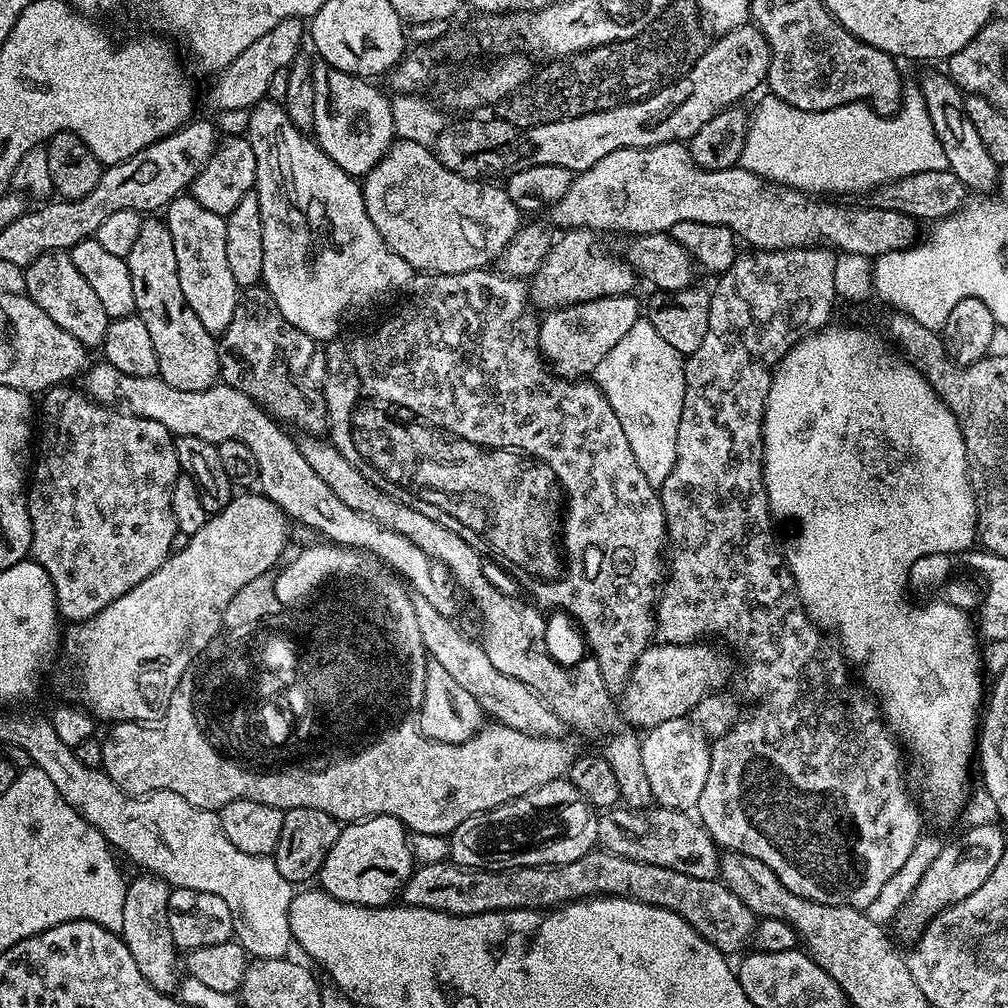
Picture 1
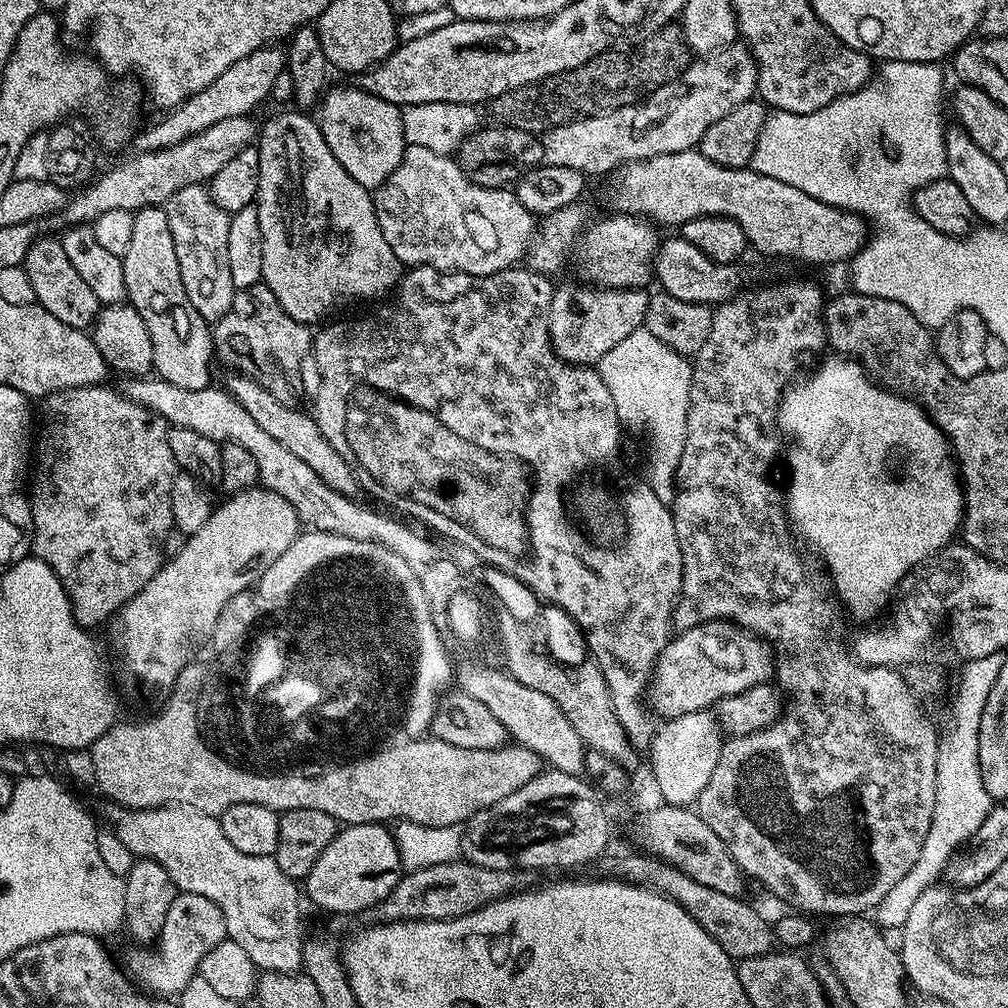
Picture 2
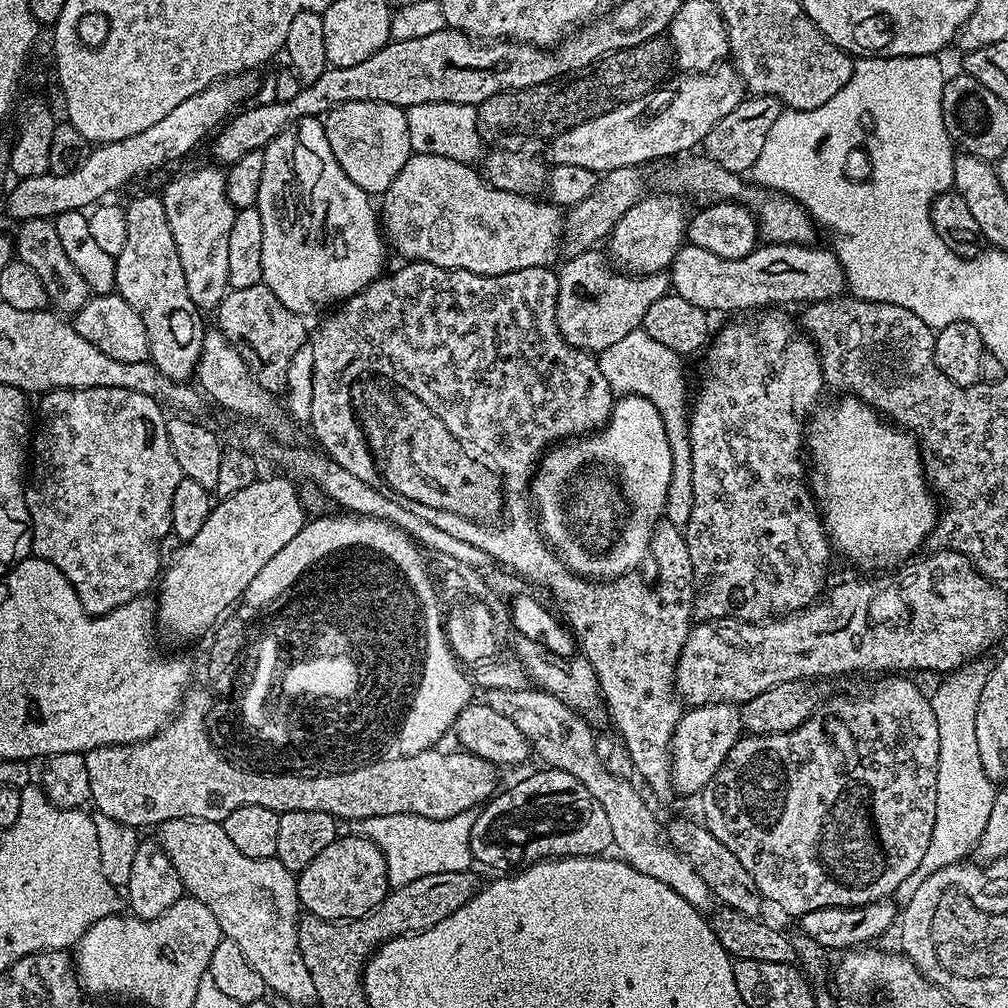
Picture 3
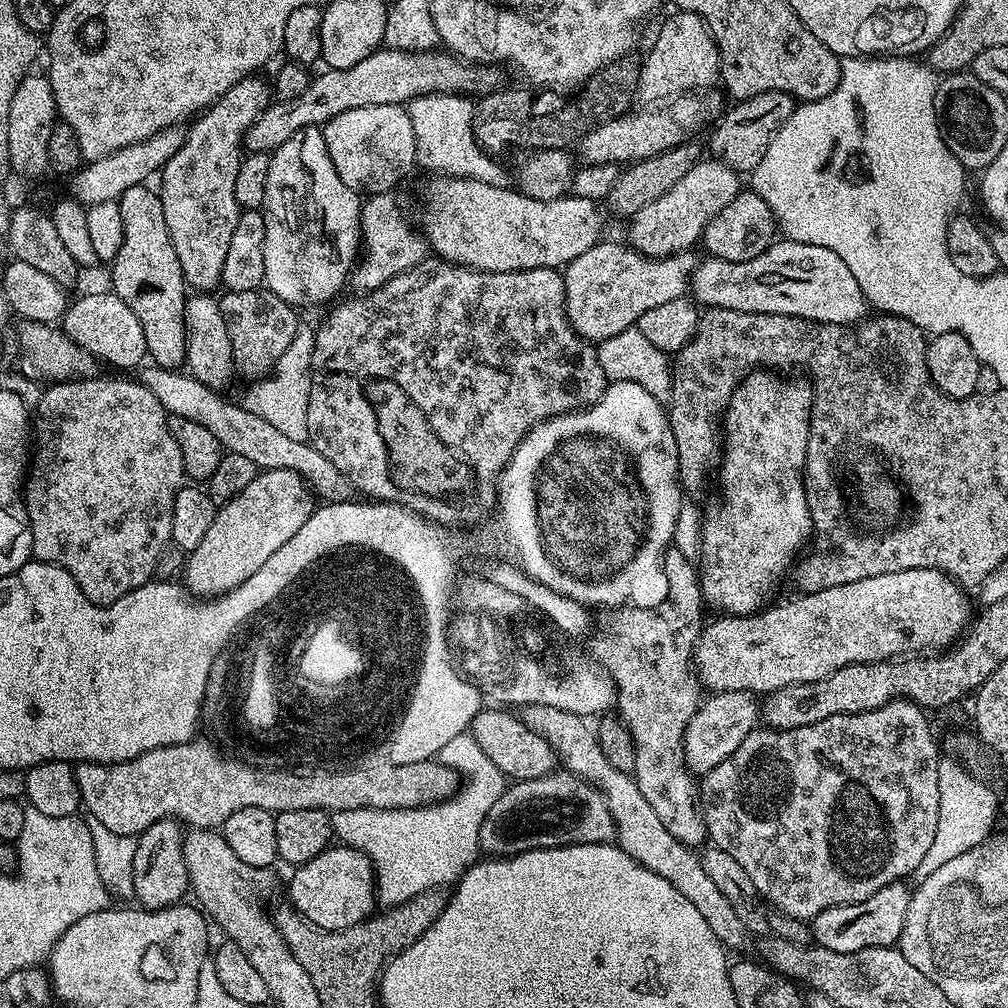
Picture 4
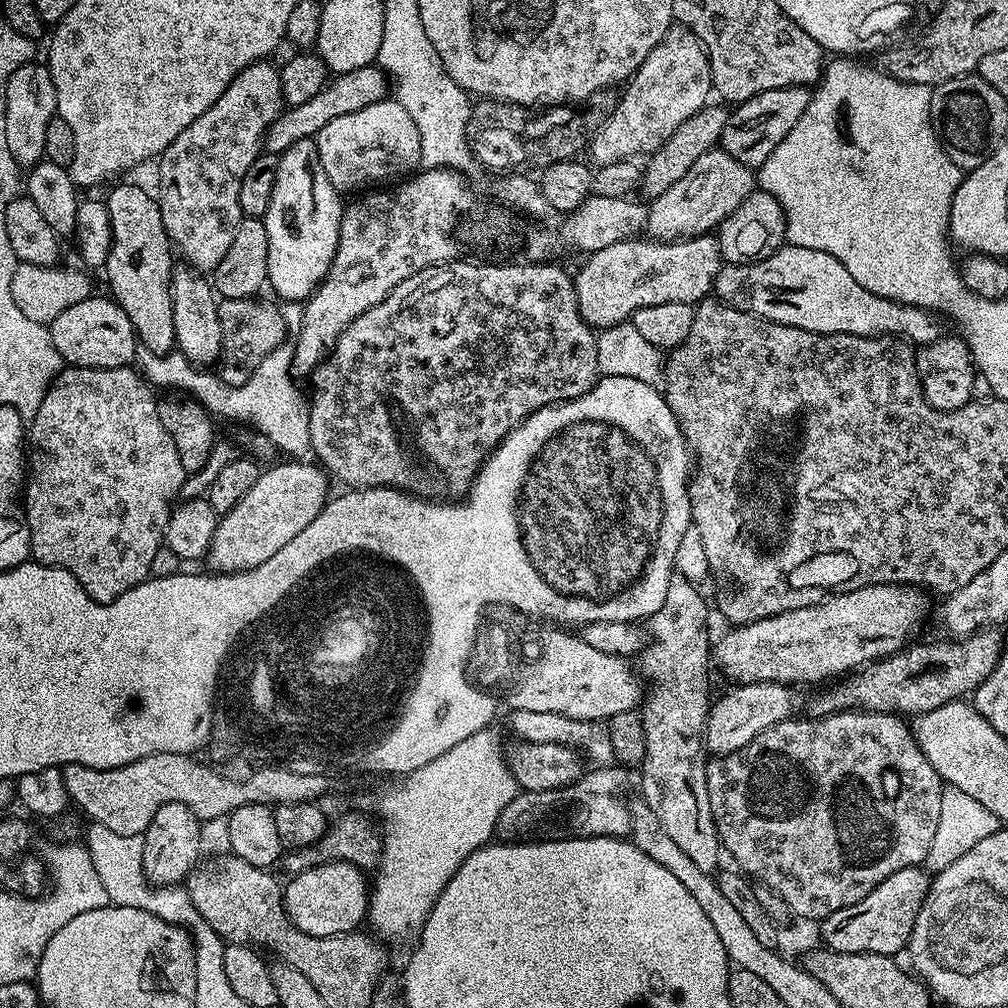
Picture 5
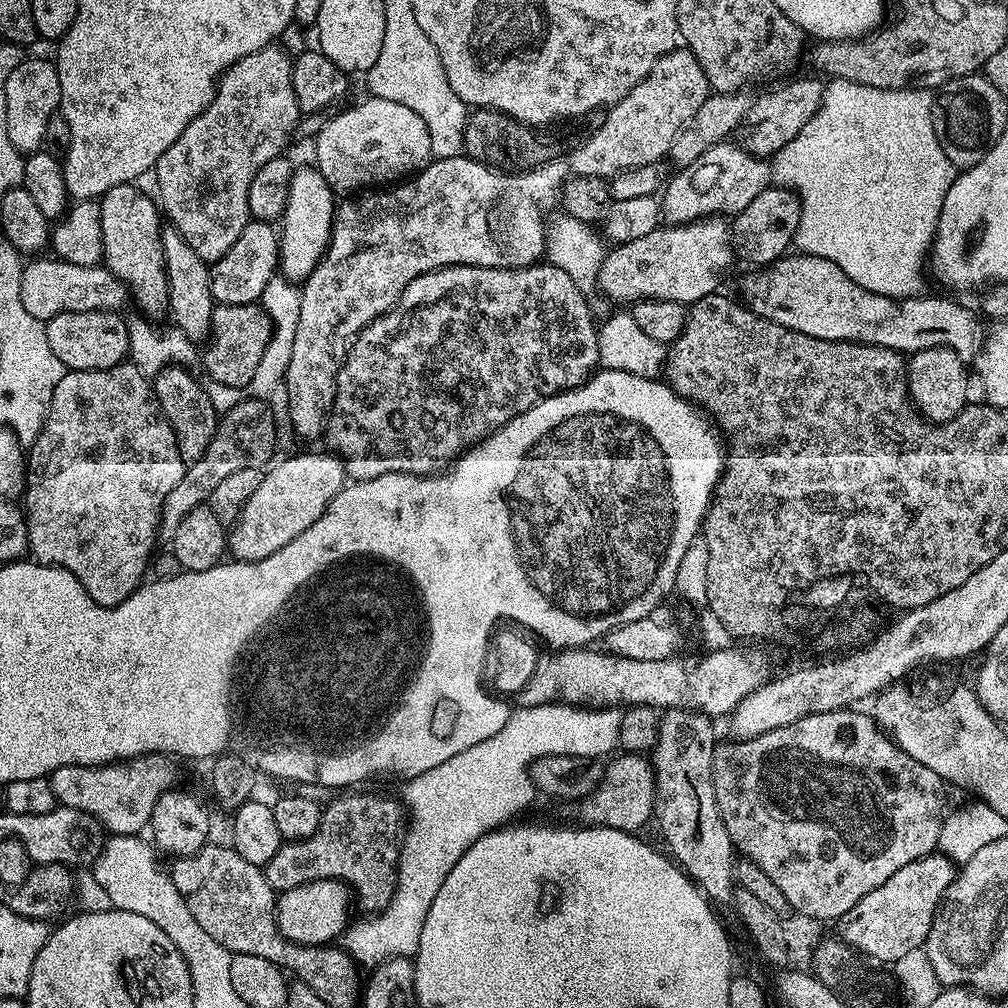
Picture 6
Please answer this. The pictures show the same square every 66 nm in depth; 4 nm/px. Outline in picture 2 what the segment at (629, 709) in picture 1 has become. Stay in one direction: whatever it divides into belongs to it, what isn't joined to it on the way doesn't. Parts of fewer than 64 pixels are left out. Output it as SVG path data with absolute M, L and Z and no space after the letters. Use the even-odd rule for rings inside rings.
M711 620L673 635L652 668L646 703L657 717L673 720L682 714L711 709L723 696L737 696L759 684L767 684L774 676L774 652L759 636L753 636L728 620Z

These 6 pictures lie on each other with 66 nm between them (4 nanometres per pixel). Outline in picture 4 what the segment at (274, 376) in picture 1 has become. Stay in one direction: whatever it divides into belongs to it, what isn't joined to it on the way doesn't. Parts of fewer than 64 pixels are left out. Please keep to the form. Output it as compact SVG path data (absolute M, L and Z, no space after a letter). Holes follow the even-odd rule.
M263 287L254 290L225 291L219 297L222 318L226 318L226 330L230 330L232 363L235 371L250 378L267 377L276 363L294 341L298 317L297 309L278 298L278 294Z

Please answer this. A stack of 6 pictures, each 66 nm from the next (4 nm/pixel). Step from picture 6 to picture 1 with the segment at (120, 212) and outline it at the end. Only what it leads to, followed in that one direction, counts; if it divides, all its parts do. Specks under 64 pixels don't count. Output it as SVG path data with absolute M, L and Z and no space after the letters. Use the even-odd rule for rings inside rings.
M148 218L141 223L134 250L126 257L130 282L134 282L135 315L146 322L146 331L158 354L158 375L177 390L206 390L220 380L217 337L198 322L198 314L190 310L182 285L178 283L178 261L174 259L174 238L167 223Z

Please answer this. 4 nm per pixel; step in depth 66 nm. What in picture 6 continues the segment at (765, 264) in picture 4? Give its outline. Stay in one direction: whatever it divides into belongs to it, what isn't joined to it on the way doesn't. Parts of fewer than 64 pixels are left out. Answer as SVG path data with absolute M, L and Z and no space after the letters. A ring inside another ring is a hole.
M785 254L763 270L753 271L753 276L741 278L739 299L757 316L819 340L877 344L905 354L949 348L960 360L972 362L984 348L985 321L975 311L940 296L917 294L896 300L874 294L846 278L838 265L826 258L792 255Z

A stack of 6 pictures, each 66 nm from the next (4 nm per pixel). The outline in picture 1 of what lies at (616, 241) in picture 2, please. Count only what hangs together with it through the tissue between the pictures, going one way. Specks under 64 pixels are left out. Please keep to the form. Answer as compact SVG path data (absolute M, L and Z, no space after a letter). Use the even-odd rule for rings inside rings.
M569 228L561 236L546 254L544 265L530 277L530 300L537 309L555 310L607 296L627 296L633 291L637 272L623 255L610 252L591 228Z

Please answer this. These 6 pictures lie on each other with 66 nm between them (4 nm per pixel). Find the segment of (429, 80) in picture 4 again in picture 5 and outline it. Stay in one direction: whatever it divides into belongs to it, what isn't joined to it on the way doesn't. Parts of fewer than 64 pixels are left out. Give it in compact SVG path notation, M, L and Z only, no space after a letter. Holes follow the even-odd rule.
M369 66L353 72L341 72L333 75L321 92L314 95L314 98L303 102L302 105L285 107L280 117L268 127L263 147L272 154L285 152L294 142L315 138L319 131L334 118L339 118L344 114L353 114L353 112L375 103L382 103L389 92L389 77L386 75L385 69L379 66Z

